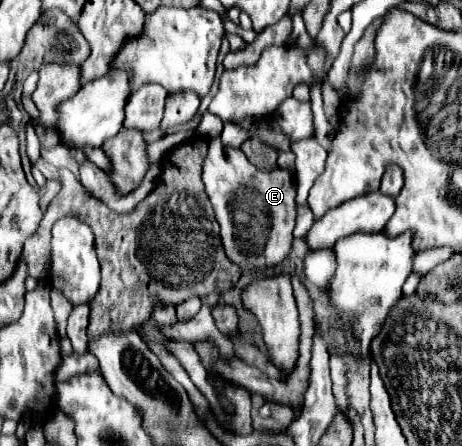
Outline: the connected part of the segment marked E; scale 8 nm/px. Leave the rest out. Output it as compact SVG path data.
M217 136L209 140L209 154L203 162L203 182L221 226L221 240L227 258L233 264L239 264L243 274L281 264L289 254L297 216L295 176L281 168L271 172L257 170L239 148L225 146Z

